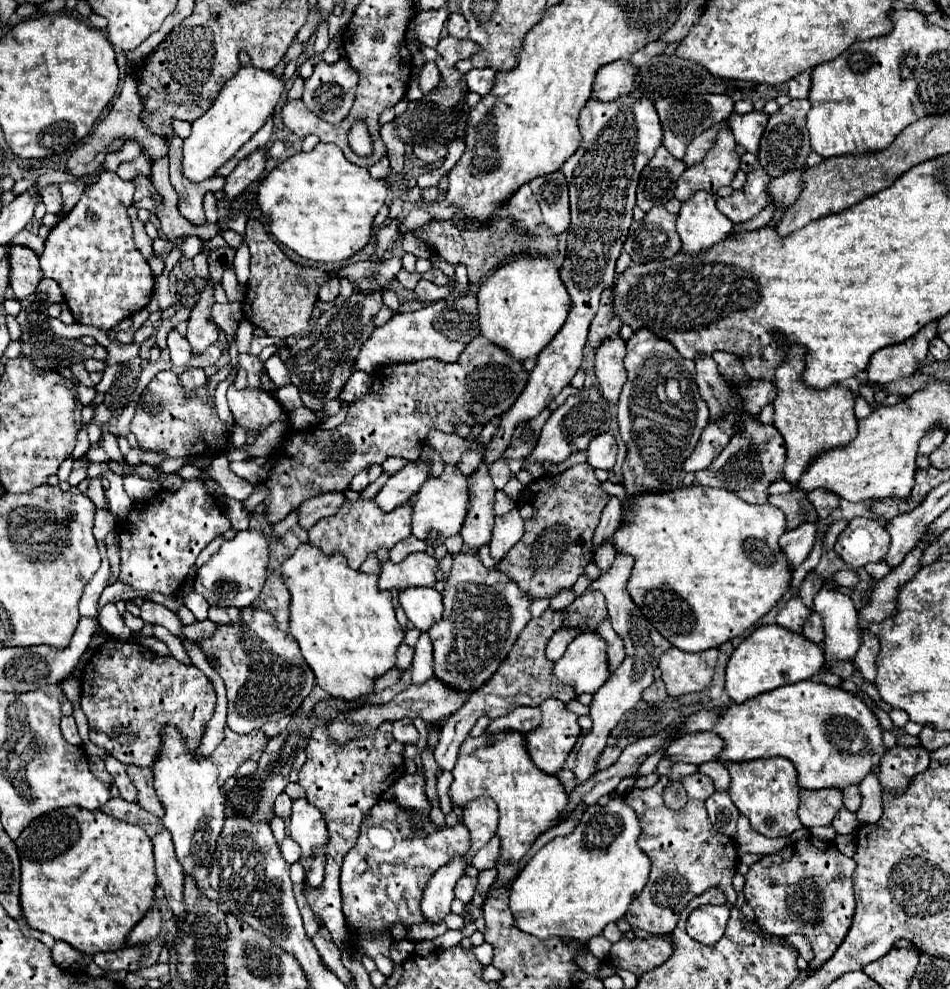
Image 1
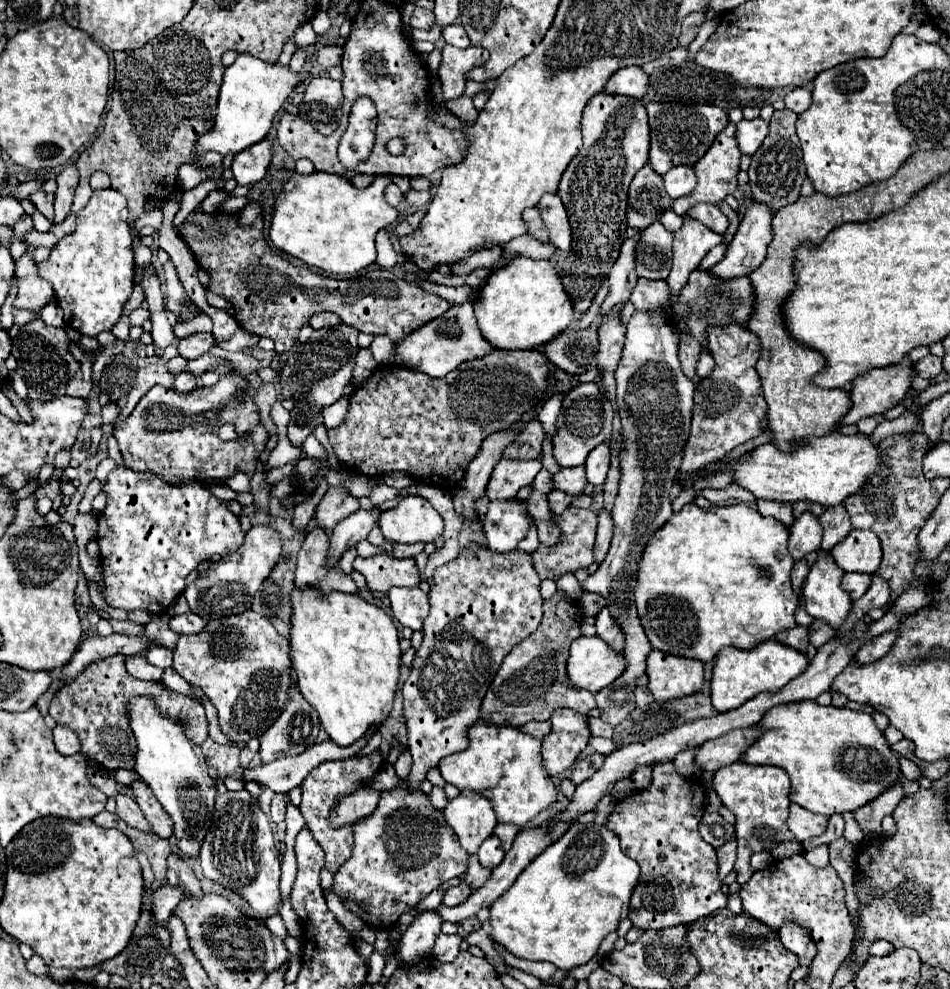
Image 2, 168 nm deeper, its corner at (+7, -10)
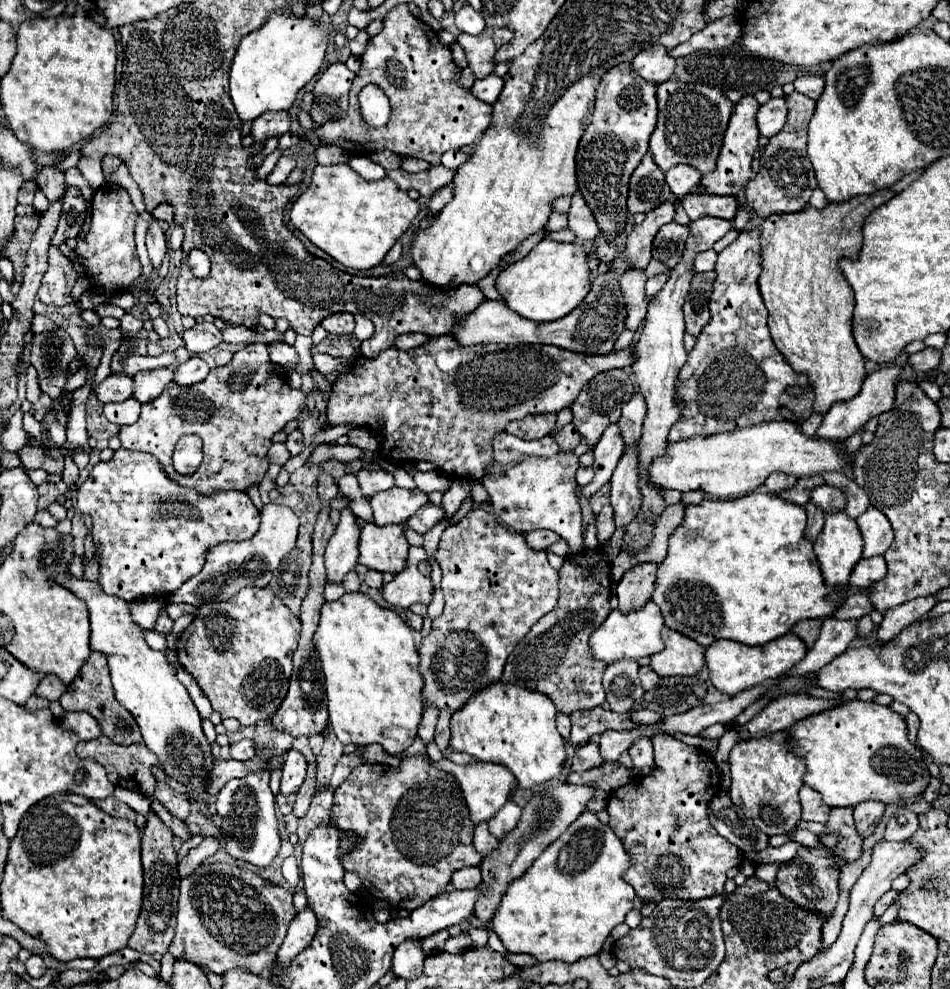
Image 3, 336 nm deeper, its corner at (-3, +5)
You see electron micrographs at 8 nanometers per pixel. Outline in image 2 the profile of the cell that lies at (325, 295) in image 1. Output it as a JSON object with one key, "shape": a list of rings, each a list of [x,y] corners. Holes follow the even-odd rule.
{"shape":[[[318,313],[310,319],[310,327],[312,329],[320,329],[320,327],[338,327],[342,321],[338,315],[334,313]]]}

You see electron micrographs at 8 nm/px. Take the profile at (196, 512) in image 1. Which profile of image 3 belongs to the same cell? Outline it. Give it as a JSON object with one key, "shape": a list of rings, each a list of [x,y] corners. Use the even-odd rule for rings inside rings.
{"shape":[[[118,448],[110,462],[100,462],[76,492],[76,508],[92,518],[94,542],[100,542],[100,586],[104,592],[120,596],[122,600],[138,600],[144,596],[168,598],[186,580],[196,576],[212,546],[228,540],[248,540],[258,532],[260,512],[246,492],[218,490],[214,494],[200,494],[170,480],[162,464],[144,452],[130,452]]]}

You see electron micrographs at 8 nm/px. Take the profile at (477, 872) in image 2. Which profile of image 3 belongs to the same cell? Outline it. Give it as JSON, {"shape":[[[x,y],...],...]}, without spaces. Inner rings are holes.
{"shape":[[[478,824],[474,830],[474,846],[482,854],[482,858],[488,856],[488,852],[494,852],[498,848],[498,840],[488,832],[486,824]]]}

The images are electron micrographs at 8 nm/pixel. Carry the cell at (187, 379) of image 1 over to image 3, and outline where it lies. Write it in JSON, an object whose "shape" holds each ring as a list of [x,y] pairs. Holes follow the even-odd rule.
{"shape":[[[192,356],[188,362],[178,366],[178,372],[174,374],[174,382],[182,386],[190,386],[196,382],[202,382],[208,376],[208,372],[210,372],[208,364],[202,358]]]}

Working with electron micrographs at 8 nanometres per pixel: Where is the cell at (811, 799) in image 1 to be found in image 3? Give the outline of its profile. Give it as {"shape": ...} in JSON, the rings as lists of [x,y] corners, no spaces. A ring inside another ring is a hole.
{"shape":[[[808,786],[800,788],[800,802],[802,802],[802,820],[812,822],[826,822],[830,814],[830,806],[826,806],[820,794]]]}

